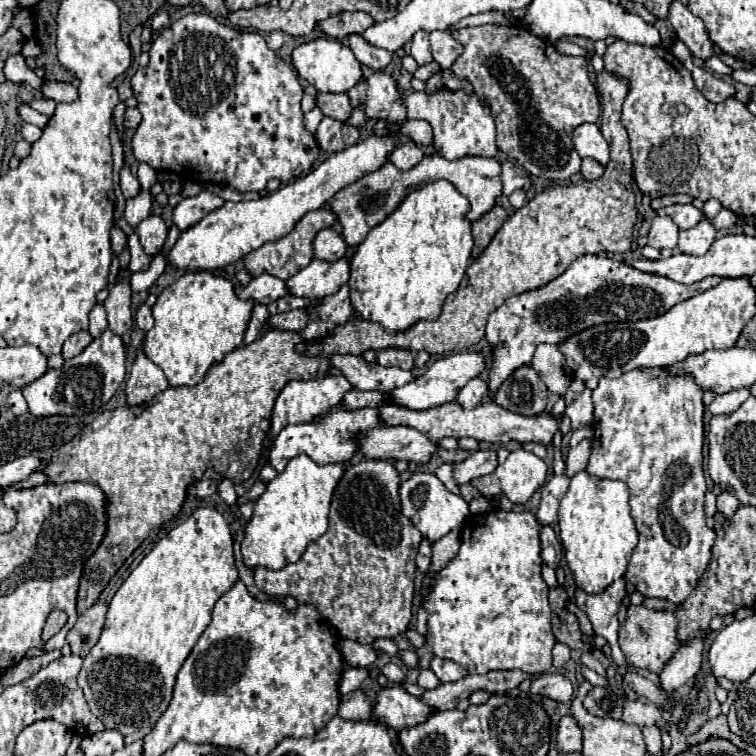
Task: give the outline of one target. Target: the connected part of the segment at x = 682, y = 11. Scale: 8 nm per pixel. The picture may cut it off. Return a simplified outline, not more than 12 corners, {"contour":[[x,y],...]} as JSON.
{"contour":[[680,1],[670,5],[678,39],[694,57],[716,55],[706,25]]}

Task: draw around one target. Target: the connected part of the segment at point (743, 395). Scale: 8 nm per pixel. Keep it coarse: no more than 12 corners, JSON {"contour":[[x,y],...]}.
{"contour":[[748,389],[718,395],[708,405],[712,415],[734,413],[748,397]]}

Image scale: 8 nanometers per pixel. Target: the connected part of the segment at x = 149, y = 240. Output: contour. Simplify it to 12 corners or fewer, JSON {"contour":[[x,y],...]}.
{"contour":[[150,215],[136,233],[146,255],[156,255],[168,235],[166,223]]}

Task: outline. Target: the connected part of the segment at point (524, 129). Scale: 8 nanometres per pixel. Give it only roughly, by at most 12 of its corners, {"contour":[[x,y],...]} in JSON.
{"contour":[[524,27],[454,29],[450,67],[530,175],[580,171],[600,103],[584,57]]}

